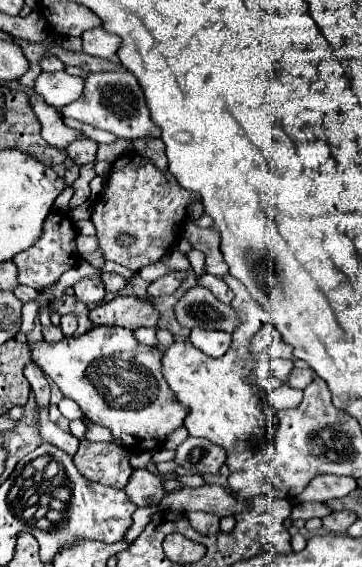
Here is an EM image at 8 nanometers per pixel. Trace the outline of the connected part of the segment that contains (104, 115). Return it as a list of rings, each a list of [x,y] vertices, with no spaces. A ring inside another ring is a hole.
[[[119,69],[113,73],[91,73],[85,79],[85,89],[81,99],[69,103],[61,109],[63,117],[73,117],[83,123],[89,123],[97,129],[105,129],[115,133],[121,139],[141,139],[141,137],[159,137],[161,129],[151,121],[149,109],[145,103],[143,89],[133,73],[127,69]]]

